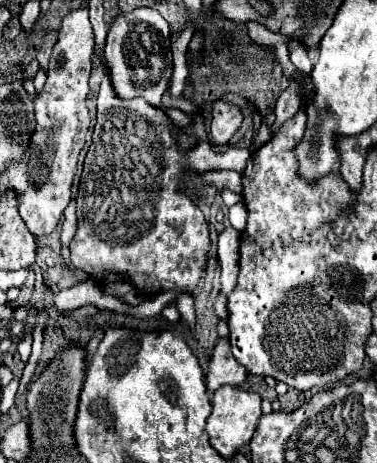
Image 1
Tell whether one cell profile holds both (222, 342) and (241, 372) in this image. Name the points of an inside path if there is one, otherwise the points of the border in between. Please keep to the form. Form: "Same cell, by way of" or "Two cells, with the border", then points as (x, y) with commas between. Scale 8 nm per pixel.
Same cell, by way of (220, 372), (239, 374)

